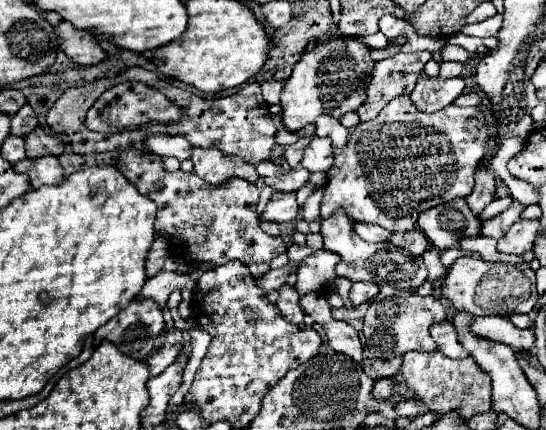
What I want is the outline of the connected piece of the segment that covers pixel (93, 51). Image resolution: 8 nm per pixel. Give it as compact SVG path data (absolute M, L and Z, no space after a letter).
M60 22L56 26L58 38L60 38L60 48L62 52L76 64L98 64L100 60L106 58L106 52L100 48L96 36L90 30L80 30L70 26L68 22Z

